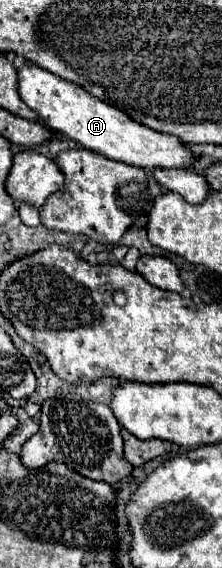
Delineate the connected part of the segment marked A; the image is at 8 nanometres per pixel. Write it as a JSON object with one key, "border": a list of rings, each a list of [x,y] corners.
{"border":[[[32,63],[18,69],[18,91],[22,101],[28,103],[28,107],[40,115],[40,121],[48,129],[52,129],[54,133],[66,139],[80,143],[88,151],[142,169],[156,169],[156,167],[192,169],[196,163],[192,151],[176,135],[158,133],[142,123],[136,123],[124,111],[100,101],[84,87],[60,79],[54,73],[40,69]]]}

